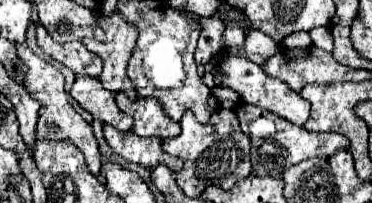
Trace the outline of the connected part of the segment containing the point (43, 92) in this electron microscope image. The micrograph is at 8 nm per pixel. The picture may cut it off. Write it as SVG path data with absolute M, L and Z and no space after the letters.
M20 45L18 47L18 55L28 65L28 73L26 73L24 87L42 105L40 107L40 113L38 113L38 127L36 127L38 139L52 139L52 141L68 141L68 143L74 143L82 151L82 155L86 157L86 165L90 169L90 173L100 183L104 183L104 177L102 177L102 155L98 151L98 141L94 139L92 127L68 103L66 91L64 91L64 77L62 77L62 73L54 65L50 65L46 61L42 61L38 55L34 55L26 45Z

